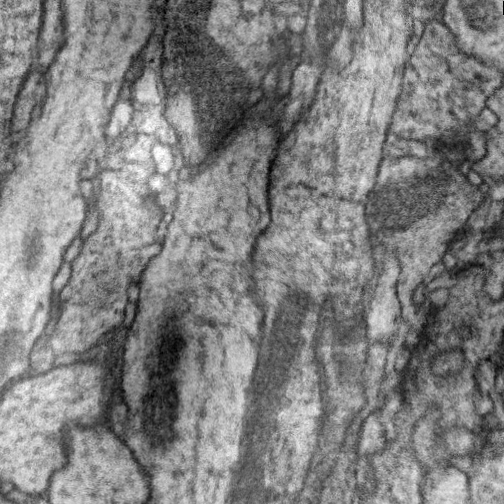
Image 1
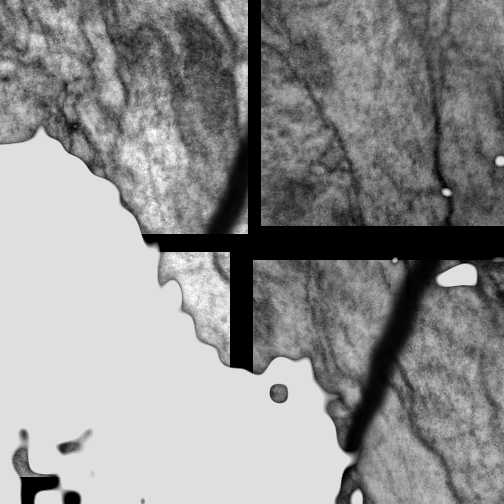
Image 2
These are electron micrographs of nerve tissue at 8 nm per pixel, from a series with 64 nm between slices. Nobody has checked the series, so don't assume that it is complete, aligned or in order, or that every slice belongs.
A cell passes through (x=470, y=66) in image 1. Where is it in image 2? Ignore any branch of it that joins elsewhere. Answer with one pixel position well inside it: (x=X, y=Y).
(x=273, y=127)

